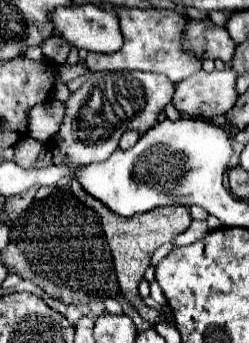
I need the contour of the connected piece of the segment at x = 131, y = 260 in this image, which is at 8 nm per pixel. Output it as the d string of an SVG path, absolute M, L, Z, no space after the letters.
M78 179L70 183L70 191L90 209L94 209L100 215L100 223L104 229L104 237L112 249L112 257L114 257L114 267L116 267L116 277L118 277L118 285L122 295L138 309L138 313L150 321L150 323L158 323L161 320L160 312L150 309L144 305L144 301L138 295L138 283L142 281L148 265L150 265L150 257L152 253L168 241L174 241L180 233L184 233L188 229L188 225L192 223L192 217L188 213L186 207L158 207L154 211L148 211L144 215L138 215L134 219L124 219L112 211L108 211L108 207L104 207L104 203L100 203L98 199L94 199L92 195L88 195L80 185Z

